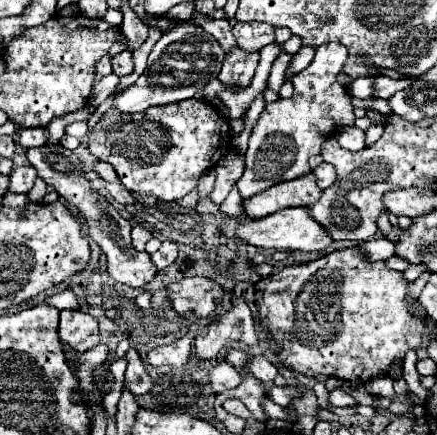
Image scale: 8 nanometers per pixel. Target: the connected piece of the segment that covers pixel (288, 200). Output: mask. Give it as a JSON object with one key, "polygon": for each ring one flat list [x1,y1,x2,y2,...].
{"polygon":[[310,172,296,180,288,180,278,186,272,186,270,190,256,194,252,200,244,200,244,212,248,218,256,220,256,218,270,216,284,208,310,206,318,202,320,196,322,196,322,190,316,184,314,172]]}

